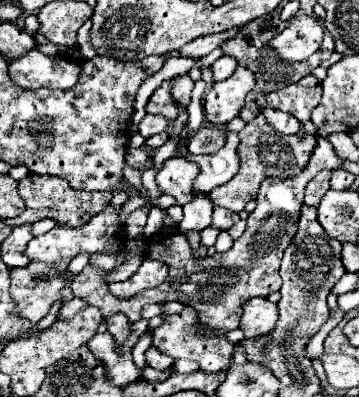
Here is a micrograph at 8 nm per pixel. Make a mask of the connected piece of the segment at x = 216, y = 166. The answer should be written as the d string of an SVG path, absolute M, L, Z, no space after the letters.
M228 132L226 144L220 148L220 152L210 154L210 156L198 156L198 154L188 154L188 152L184 154L184 158L200 166L200 174L193 184L193 191L200 190L208 194L214 186L226 184L236 174L236 170L240 168L240 160L236 154L238 142L240 142L238 134Z

